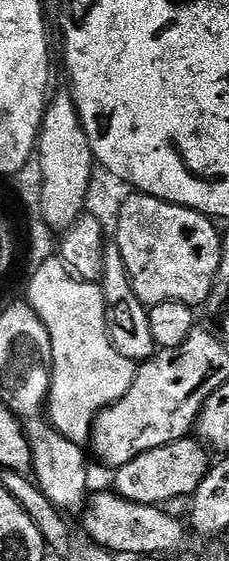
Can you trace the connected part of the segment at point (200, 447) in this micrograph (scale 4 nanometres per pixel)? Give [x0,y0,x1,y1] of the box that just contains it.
[114,439,213,506]

